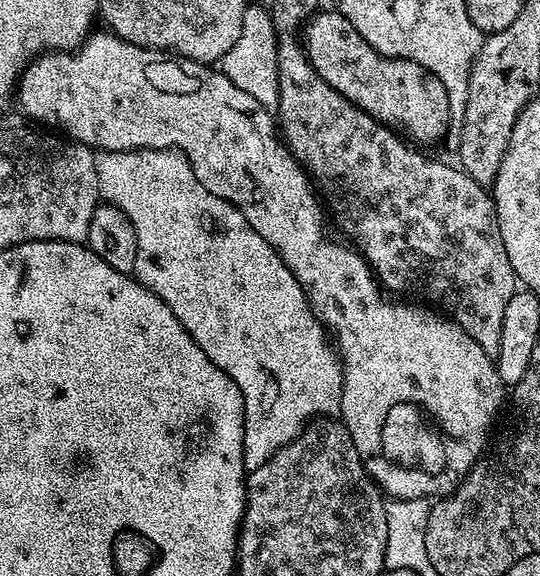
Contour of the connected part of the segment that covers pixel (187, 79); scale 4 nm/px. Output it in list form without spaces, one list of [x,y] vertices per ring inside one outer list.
[[[93,32],[88,35],[87,40],[75,50],[71,52],[45,52],[38,58],[32,59],[28,63],[27,68],[24,70],[23,74],[20,76],[20,81],[18,83],[18,98],[20,94],[20,106],[29,114],[32,118],[37,118],[40,122],[49,122],[50,125],[56,126],[60,125],[65,135],[71,138],[74,142],[81,142],[83,146],[91,146],[97,151],[101,150],[179,150],[181,154],[185,154],[190,160],[190,168],[194,168],[194,176],[198,176],[198,180],[202,184],[202,188],[206,188],[206,192],[210,192],[214,196],[219,198],[227,198],[232,205],[239,208],[242,212],[242,216],[246,216],[246,220],[250,224],[250,228],[254,228],[254,232],[258,232],[258,236],[262,242],[270,244],[270,248],[274,248],[274,252],[278,252],[278,256],[286,268],[290,268],[293,278],[298,280],[300,289],[303,294],[308,297],[308,303],[312,306],[312,311],[316,313],[317,318],[325,326],[327,333],[334,336],[334,349],[340,356],[340,364],[344,367],[344,379],[342,380],[342,404],[340,405],[340,413],[338,415],[339,421],[343,422],[346,429],[350,432],[350,436],[354,440],[354,448],[358,448],[358,456],[362,460],[362,464],[366,468],[366,472],[372,477],[372,481],[380,487],[381,491],[389,499],[401,498],[401,500],[407,500],[410,498],[426,498],[429,500],[435,499],[437,496],[443,496],[452,493],[453,490],[458,489],[460,482],[464,479],[470,472],[470,468],[476,462],[476,459],[481,457],[485,453],[486,447],[489,445],[488,433],[492,430],[492,421],[496,418],[496,413],[500,410],[500,405],[505,405],[506,402],[506,387],[504,381],[498,376],[496,371],[496,363],[494,359],[490,356],[486,356],[486,352],[482,352],[482,348],[478,348],[478,340],[474,340],[474,336],[470,336],[463,328],[458,325],[457,322],[452,321],[451,318],[445,316],[443,313],[437,312],[435,309],[429,308],[424,304],[416,304],[420,306],[407,306],[407,301],[396,300],[400,302],[387,302],[384,297],[386,297],[385,291],[382,289],[377,277],[372,272],[372,267],[368,265],[361,253],[355,252],[353,250],[346,250],[342,246],[338,246],[334,242],[327,242],[324,239],[324,222],[320,219],[320,206],[316,203],[316,198],[312,195],[312,189],[314,190],[313,183],[310,181],[309,175],[306,173],[303,166],[297,162],[295,156],[289,152],[288,147],[284,145],[283,141],[278,137],[278,122],[274,117],[273,111],[269,107],[258,104],[258,100],[254,100],[254,96],[250,96],[250,92],[242,92],[242,88],[238,88],[238,84],[234,84],[231,80],[226,77],[223,72],[219,69],[213,68],[211,65],[202,62],[192,62],[189,58],[179,59],[175,56],[154,56],[153,51],[147,46],[136,46],[132,42],[126,42],[123,38],[117,36],[117,34],[111,32],[104,32],[105,34],[99,34],[99,32]]]

